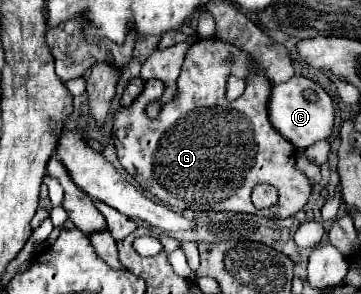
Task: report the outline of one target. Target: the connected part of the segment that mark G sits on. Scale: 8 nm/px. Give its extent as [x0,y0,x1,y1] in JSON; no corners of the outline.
[114,40,312,218]

